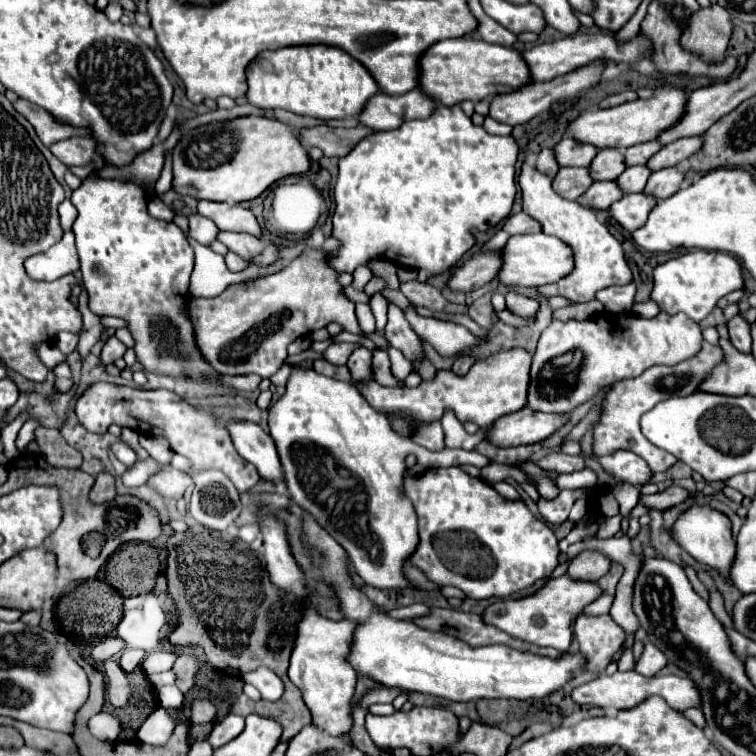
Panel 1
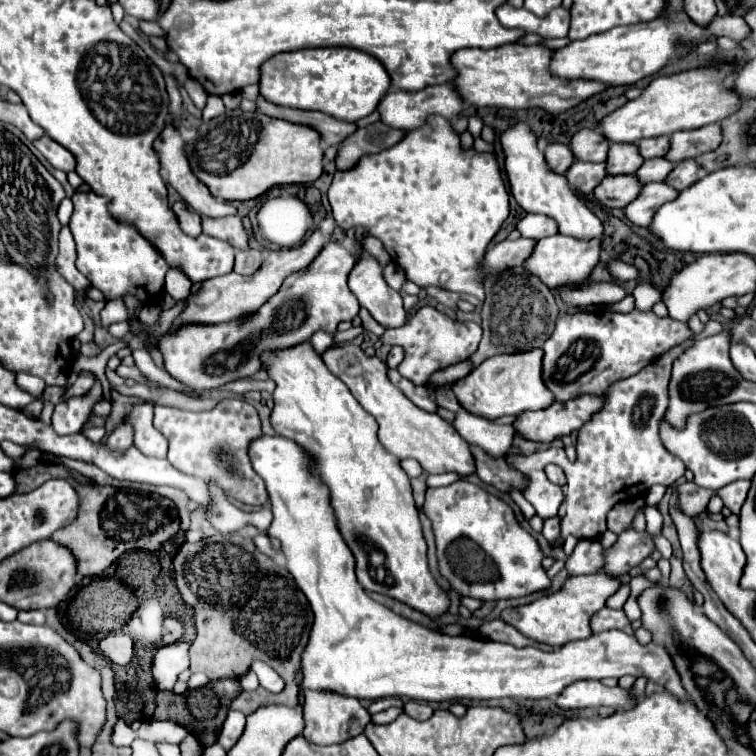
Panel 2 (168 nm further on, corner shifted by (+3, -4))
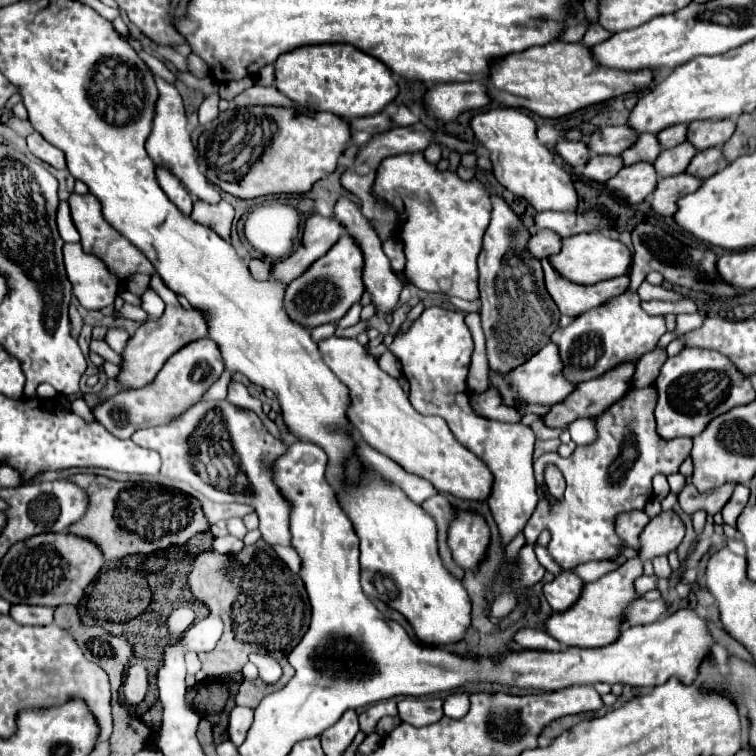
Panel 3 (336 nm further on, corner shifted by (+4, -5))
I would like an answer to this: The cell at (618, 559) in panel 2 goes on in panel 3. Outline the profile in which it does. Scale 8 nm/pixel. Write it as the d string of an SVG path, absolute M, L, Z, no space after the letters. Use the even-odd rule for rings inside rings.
M661 512L659 518L653 518L639 536L639 552L637 558L641 562L653 560L655 556L663 556L673 552L685 536L685 526L681 518L673 512Z

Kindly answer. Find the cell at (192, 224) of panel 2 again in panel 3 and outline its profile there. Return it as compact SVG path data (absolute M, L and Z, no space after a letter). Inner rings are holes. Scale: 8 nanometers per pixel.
M157 170L157 180L159 180L159 186L163 188L163 192L167 194L167 198L185 214L189 216L191 212L191 206L193 206L193 200L189 196L189 192L183 188L183 184L167 170Z

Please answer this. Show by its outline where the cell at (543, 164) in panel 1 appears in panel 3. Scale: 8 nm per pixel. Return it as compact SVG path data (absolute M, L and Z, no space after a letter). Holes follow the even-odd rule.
M563 140L555 146L555 154L561 156L561 160L571 166L571 168L583 168L589 154L587 154L587 146L583 140Z

